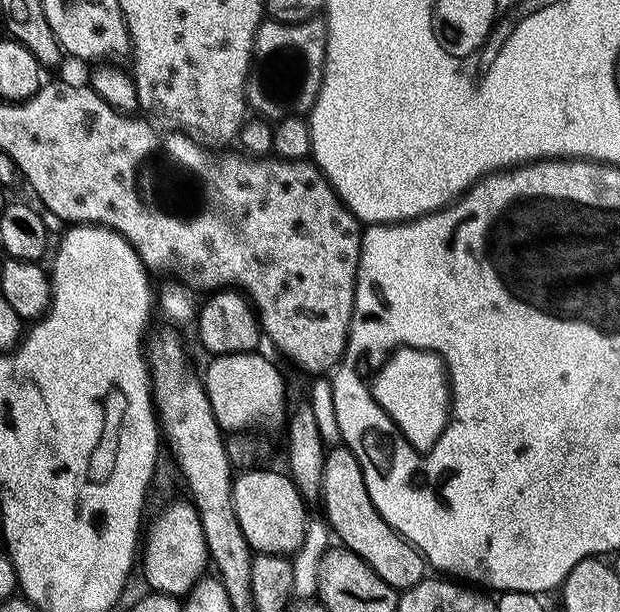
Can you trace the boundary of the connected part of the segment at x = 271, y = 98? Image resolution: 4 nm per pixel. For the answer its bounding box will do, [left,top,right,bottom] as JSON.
[247,17,327,121]

